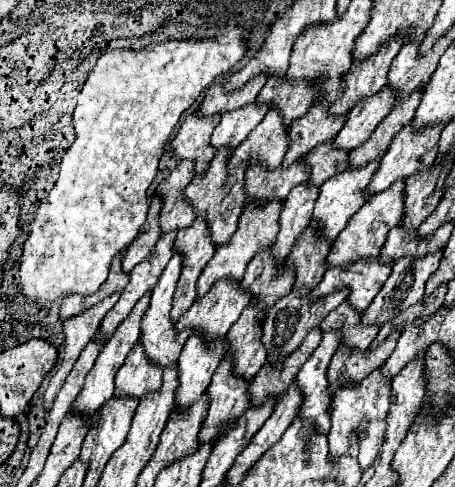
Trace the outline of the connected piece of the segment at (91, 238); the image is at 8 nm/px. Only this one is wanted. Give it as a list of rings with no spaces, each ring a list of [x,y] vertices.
[[[230,17],[226,21],[224,27],[218,29],[218,33],[210,39],[186,39],[186,41],[176,41],[176,39],[170,39],[170,41],[162,41],[162,43],[156,43],[156,45],[148,45],[148,47],[142,47],[142,49],[112,49],[112,51],[106,51],[96,67],[92,69],[84,89],[80,91],[78,95],[78,105],[74,109],[74,129],[76,129],[76,141],[72,143],[72,147],[68,147],[62,163],[60,163],[60,177],[58,181],[54,183],[54,187],[50,189],[48,197],[40,203],[42,207],[36,211],[36,217],[32,221],[32,231],[28,235],[28,239],[24,241],[24,255],[22,255],[22,265],[20,265],[20,291],[26,295],[26,297],[36,297],[40,301],[42,307],[50,307],[50,303],[58,297],[68,297],[72,293],[82,293],[82,295],[90,295],[94,293],[108,277],[108,269],[110,269],[110,261],[126,251],[128,243],[132,243],[132,239],[138,235],[140,227],[144,225],[144,219],[146,219],[146,213],[148,213],[148,187],[150,183],[154,181],[156,173],[158,173],[158,163],[160,163],[160,157],[164,155],[164,149],[170,141],[170,135],[174,131],[174,127],[178,125],[178,119],[182,115],[182,111],[186,111],[198,97],[200,93],[210,85],[214,83],[214,79],[218,79],[220,75],[226,75],[232,65],[236,65],[242,57],[244,57],[244,51],[246,51],[246,29],[234,21],[234,17]]]

